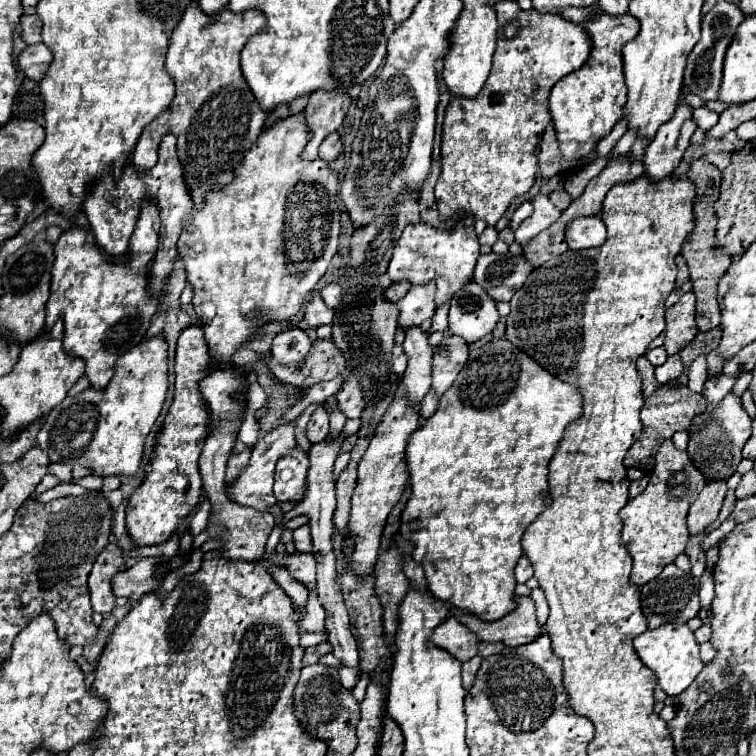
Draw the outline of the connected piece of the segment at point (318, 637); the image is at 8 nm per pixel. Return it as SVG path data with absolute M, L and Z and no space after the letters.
M321 631L321 633L303 633L301 635L301 645L303 647L313 647L313 645L319 645L321 641L327 641L327 631Z

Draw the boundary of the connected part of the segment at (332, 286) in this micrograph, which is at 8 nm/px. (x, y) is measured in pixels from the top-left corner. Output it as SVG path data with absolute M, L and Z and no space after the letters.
M327 283L323 289L321 289L321 297L327 301L327 305L335 307L339 303L339 297L341 295L341 285L339 283Z

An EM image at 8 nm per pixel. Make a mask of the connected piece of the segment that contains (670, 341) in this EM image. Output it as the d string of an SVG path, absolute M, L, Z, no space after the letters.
M685 293L671 309L667 309L665 317L667 317L667 337L663 345L669 355L675 355L683 347L687 347L699 333L695 323L695 295Z

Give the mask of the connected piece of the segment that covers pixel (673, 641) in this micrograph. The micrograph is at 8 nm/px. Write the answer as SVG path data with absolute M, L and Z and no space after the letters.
M661 625L659 629L649 629L633 641L639 659L657 675L657 685L669 695L681 695L693 679L701 673L703 661L699 657L699 643L687 625Z

